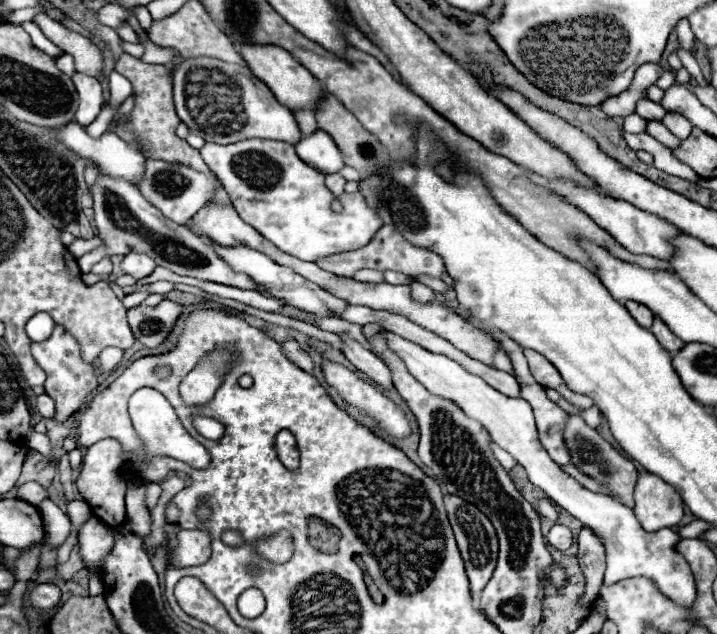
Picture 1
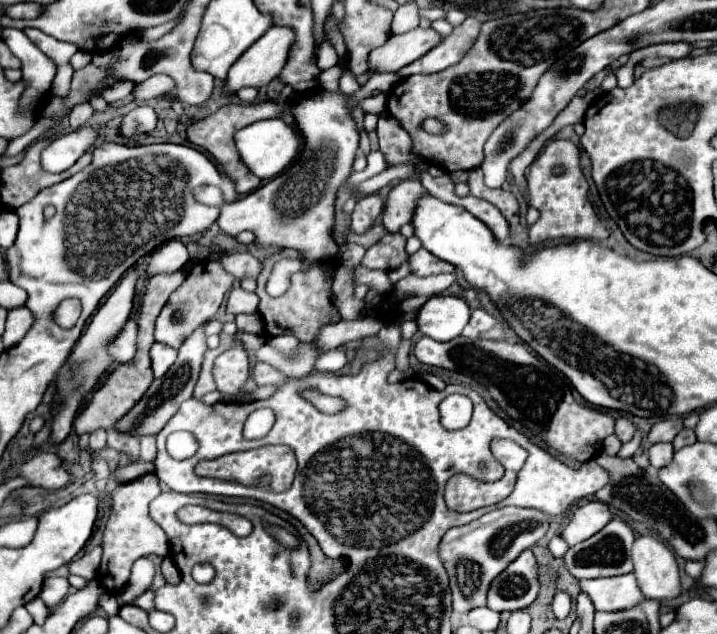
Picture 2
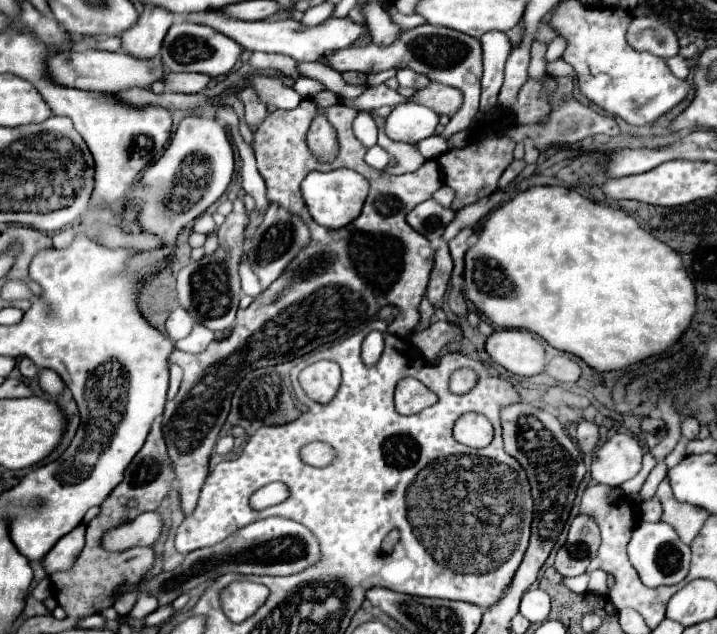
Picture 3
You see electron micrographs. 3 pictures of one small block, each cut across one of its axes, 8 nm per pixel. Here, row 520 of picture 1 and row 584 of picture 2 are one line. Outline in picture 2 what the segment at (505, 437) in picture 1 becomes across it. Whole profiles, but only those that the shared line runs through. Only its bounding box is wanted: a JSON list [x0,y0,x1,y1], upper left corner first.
[580,572,646,612]

